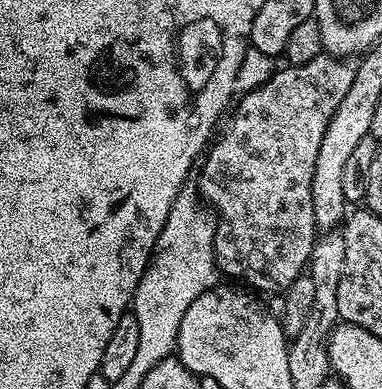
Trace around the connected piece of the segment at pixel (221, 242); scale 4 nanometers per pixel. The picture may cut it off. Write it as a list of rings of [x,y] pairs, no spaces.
[[[323,52],[319,56],[315,56],[315,60],[307,60],[307,64],[286,65],[284,69],[278,69],[261,86],[255,87],[254,90],[246,90],[240,95],[241,103],[239,103],[239,98],[236,103],[237,111],[235,111],[236,106],[232,111],[234,114],[233,119],[229,122],[229,127],[225,131],[222,129],[216,135],[212,145],[204,151],[203,161],[200,163],[200,166],[202,165],[201,175],[198,176],[197,183],[195,183],[200,197],[208,203],[215,215],[217,231],[213,236],[213,256],[217,259],[218,271],[222,275],[230,274],[233,278],[242,278],[246,282],[242,282],[246,287],[252,288],[254,291],[266,290],[266,295],[269,296],[280,295],[296,278],[302,277],[303,271],[308,267],[313,244],[319,237],[311,208],[311,176],[315,176],[315,160],[319,156],[319,144],[323,144],[323,132],[327,132],[327,124],[331,124],[331,116],[335,116],[335,108],[339,108],[339,103],[343,101],[343,96],[347,96],[347,91],[355,80],[357,62]]]

